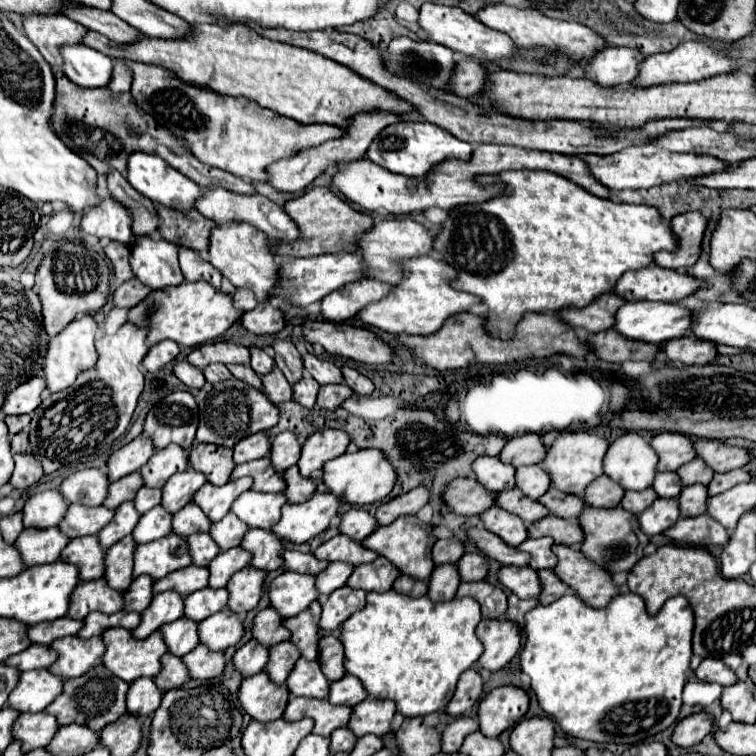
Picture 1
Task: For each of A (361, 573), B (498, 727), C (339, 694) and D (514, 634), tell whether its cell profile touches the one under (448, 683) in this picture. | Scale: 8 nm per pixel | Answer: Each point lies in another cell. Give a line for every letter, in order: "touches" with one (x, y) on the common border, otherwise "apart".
A: touches (380, 591)
B: apart
C: touches (360, 682)
D: touches (480, 642)

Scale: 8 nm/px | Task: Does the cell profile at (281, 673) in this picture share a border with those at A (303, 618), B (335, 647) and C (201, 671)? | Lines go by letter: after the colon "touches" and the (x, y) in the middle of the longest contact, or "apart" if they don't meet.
A: touches (295, 647)
B: apart
C: apart

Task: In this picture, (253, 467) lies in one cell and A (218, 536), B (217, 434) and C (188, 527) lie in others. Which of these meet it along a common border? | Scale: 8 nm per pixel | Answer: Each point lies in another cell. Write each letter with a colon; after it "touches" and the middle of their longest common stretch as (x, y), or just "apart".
A: apart
B: apart
C: apart

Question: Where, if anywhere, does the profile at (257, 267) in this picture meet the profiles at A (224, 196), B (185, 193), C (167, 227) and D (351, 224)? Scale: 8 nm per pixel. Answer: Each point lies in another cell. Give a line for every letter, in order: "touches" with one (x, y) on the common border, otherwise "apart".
A: touches (250, 224)
B: apart
C: touches (209, 238)
D: touches (274, 251)

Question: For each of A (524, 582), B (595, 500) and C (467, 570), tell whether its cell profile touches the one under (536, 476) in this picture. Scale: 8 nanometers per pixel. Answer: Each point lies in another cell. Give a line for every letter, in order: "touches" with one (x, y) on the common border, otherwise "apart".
A: apart
B: apart
C: apart

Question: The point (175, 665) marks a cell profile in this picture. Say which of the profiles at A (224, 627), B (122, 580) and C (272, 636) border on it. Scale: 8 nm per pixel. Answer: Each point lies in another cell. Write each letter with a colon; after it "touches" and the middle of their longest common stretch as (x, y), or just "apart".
A: apart
B: apart
C: apart

